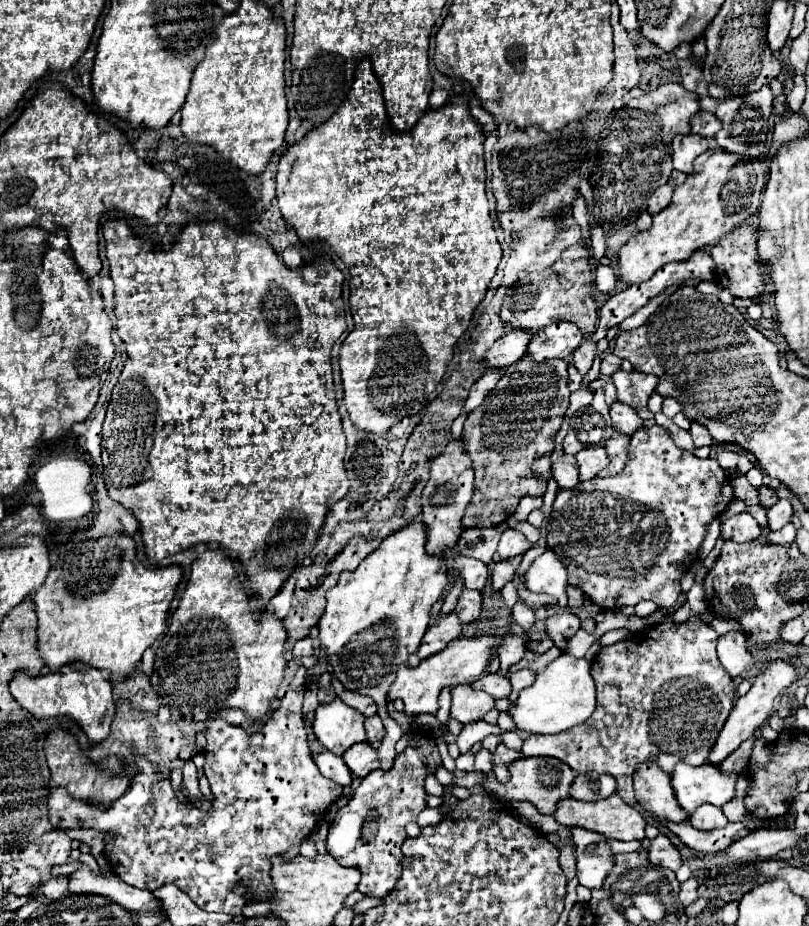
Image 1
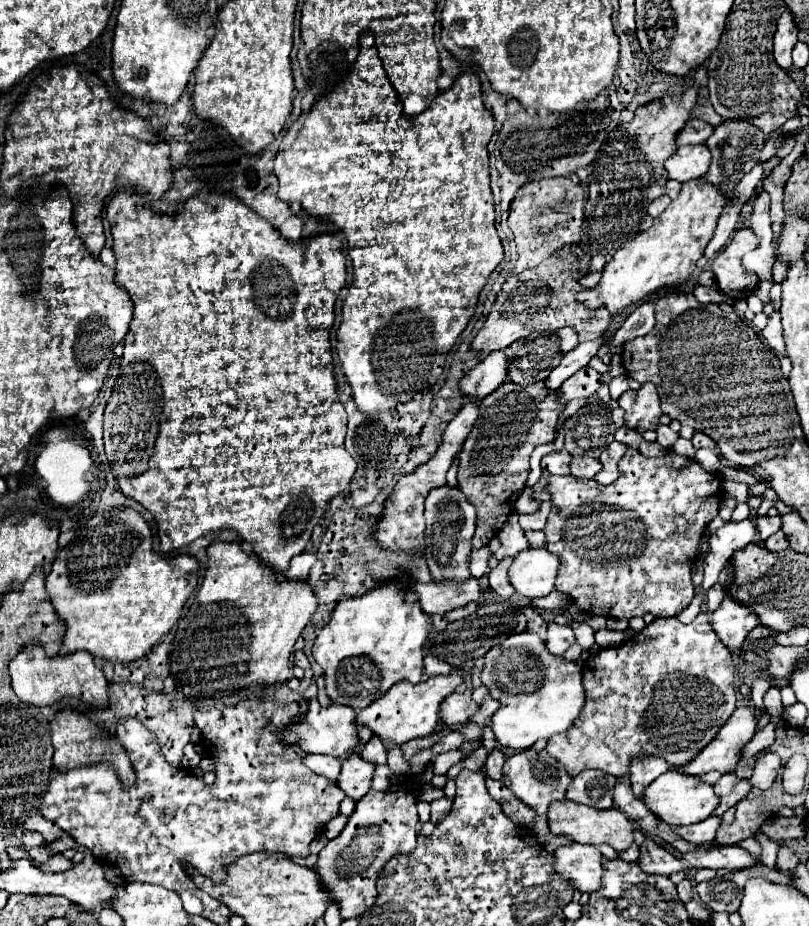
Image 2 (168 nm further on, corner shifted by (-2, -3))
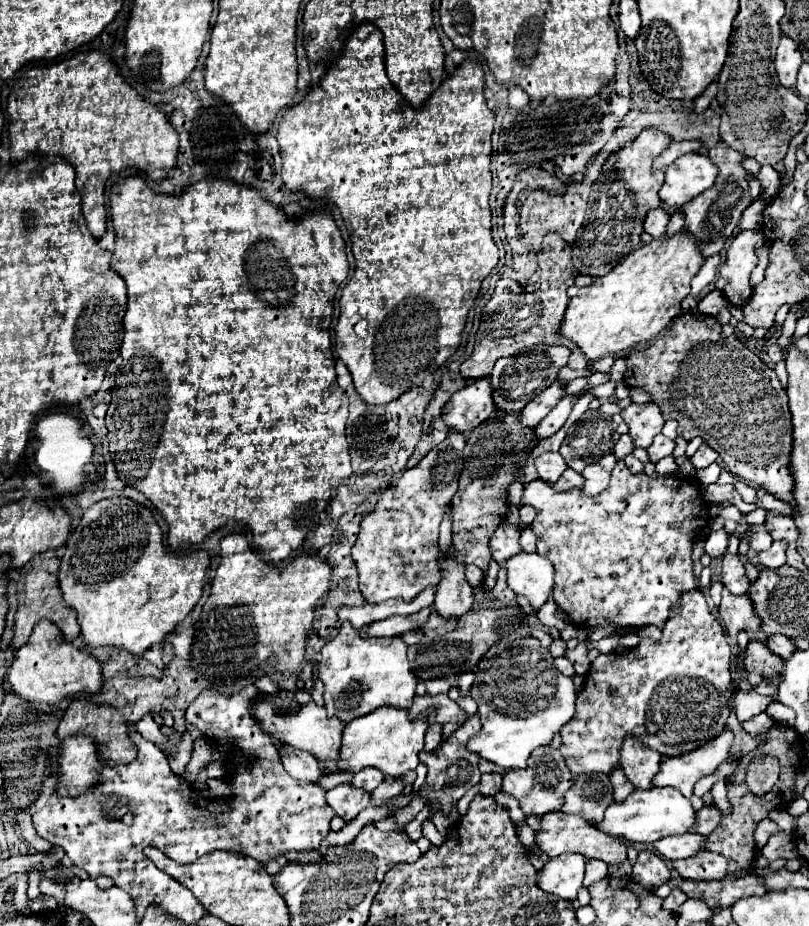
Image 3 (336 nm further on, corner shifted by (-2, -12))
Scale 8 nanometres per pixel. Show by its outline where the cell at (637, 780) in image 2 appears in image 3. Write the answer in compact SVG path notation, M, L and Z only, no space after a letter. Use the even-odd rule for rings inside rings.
M627 736L627 740L623 742L619 764L635 788L649 790L653 786L651 782L659 772L659 762L661 762L659 752L651 752L649 748L637 744L633 736Z

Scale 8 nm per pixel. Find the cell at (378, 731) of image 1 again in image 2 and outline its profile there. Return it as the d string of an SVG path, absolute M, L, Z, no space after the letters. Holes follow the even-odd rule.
M371 737L371 741L365 745L365 749L359 755L361 755L361 759L365 759L373 765L385 765L387 763L387 751L381 743L377 743L377 737Z

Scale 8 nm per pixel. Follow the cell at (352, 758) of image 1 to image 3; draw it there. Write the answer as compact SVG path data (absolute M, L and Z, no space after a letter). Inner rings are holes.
M339 784L327 792L327 804L345 822L355 818L363 808L367 808L369 802L371 802L371 794L353 784Z

